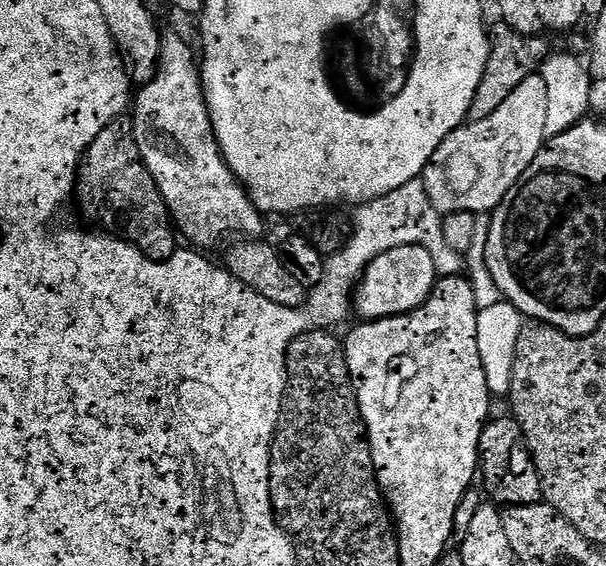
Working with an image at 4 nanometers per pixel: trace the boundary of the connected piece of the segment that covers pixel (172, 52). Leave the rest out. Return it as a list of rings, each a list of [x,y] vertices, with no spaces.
[[[168,31],[162,33],[162,57],[158,60],[158,70],[147,85],[137,90],[132,101],[132,120],[134,138],[140,147],[142,162],[156,179],[160,195],[164,195],[164,203],[170,209],[175,230],[194,244],[191,246],[210,251],[206,249],[220,244],[225,237],[241,235],[246,239],[254,239],[261,234],[258,232],[262,229],[264,214],[254,206],[246,188],[238,182],[236,175],[222,158],[222,149],[210,122],[210,108],[206,106],[202,70],[195,46],[193,49],[180,34]]]

